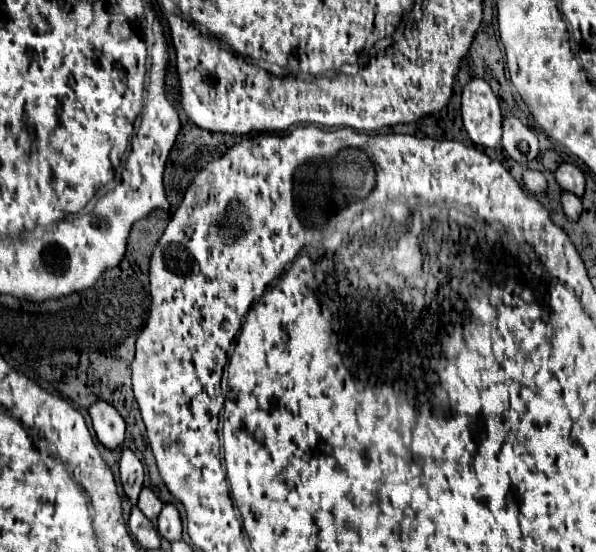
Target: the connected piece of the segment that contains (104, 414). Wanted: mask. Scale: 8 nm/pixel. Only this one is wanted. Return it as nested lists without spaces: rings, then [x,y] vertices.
[[[96,401],[90,407],[90,417],[96,431],[96,439],[106,449],[118,449],[124,443],[126,423],[112,405],[108,405],[106,401]]]

